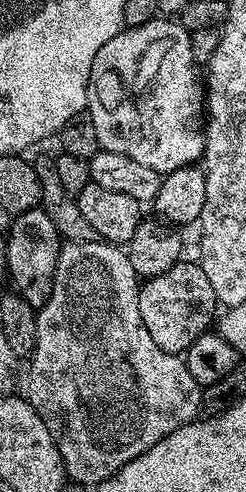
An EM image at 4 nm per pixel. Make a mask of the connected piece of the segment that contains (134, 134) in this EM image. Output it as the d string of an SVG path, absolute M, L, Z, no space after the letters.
M157 16L152 21L141 26L130 26L120 31L114 40L106 40L102 48L98 48L98 56L94 56L90 68L90 80L88 81L88 105L86 113L90 120L94 120L94 132L98 132L98 144L100 149L118 152L122 156L130 156L130 160L138 160L146 164L146 168L154 168L161 176L174 172L183 166L191 166L199 163L204 157L204 127L206 125L206 90L202 85L202 74L196 71L196 54L192 51L193 35L180 25L179 21L168 16Z

